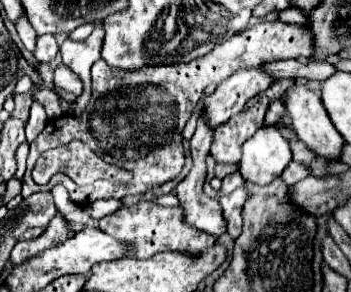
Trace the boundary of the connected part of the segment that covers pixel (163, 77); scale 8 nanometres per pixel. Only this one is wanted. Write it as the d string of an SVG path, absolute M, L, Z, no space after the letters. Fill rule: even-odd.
M262 20L244 32L234 34L226 42L216 44L210 54L188 64L148 66L134 74L122 74L118 70L110 70L106 62L98 60L92 66L92 98L84 112L80 116L62 114L60 118L48 120L38 138L30 142L28 168L22 178L22 198L44 190L44 186L38 186L30 176L36 158L42 152L62 146L74 138L88 144L98 156L102 156L102 160L134 174L134 178L126 182L126 194L140 194L164 184L184 166L182 128L196 110L206 86L226 80L240 68L256 68L272 60L296 60L300 56L310 58L314 50L314 34L310 26Z

